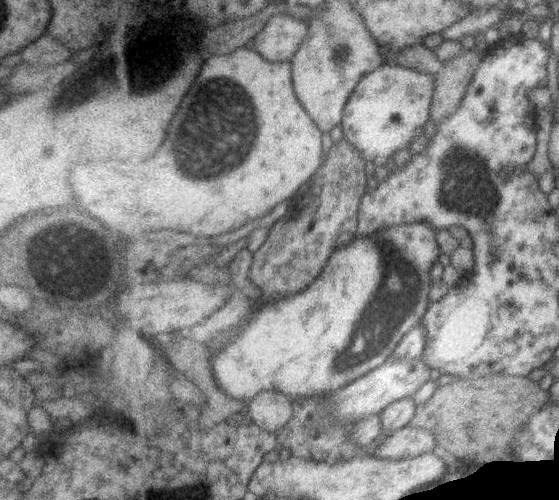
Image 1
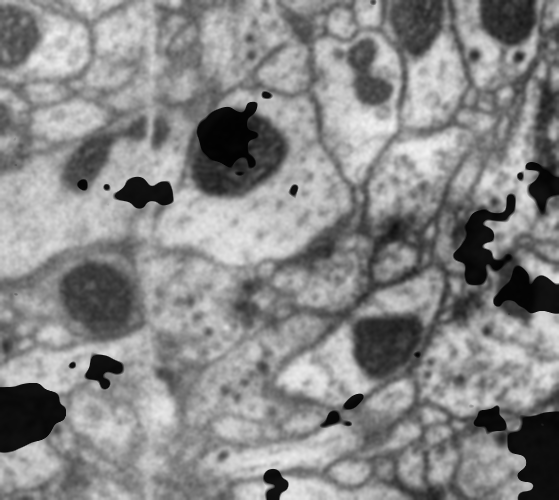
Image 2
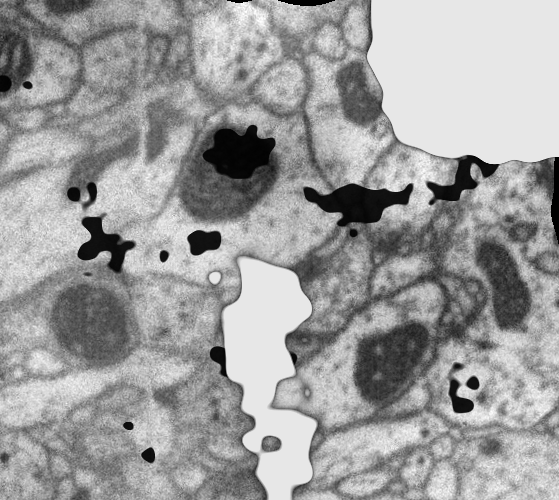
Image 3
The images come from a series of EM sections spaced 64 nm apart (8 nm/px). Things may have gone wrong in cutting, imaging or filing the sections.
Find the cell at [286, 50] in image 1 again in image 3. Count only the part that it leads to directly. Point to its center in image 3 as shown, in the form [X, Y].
[284, 89]

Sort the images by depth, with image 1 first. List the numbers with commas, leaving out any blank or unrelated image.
1, 3, 2

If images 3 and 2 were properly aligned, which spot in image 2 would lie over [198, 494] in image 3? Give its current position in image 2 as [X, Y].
[196, 473]

